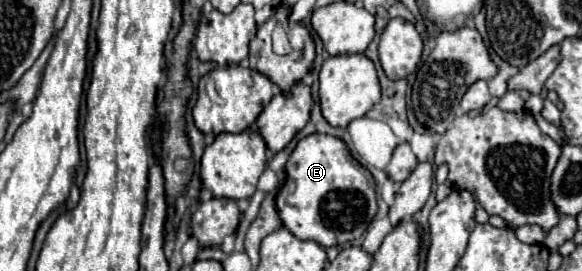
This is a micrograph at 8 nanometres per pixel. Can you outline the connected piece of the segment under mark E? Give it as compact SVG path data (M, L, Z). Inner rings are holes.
M330 134L302 138L286 162L286 180L276 196L284 226L300 240L338 246L360 238L376 216L376 184L372 174L350 154L348 146Z

